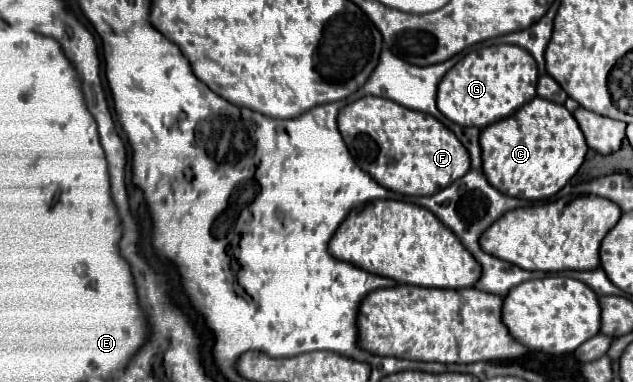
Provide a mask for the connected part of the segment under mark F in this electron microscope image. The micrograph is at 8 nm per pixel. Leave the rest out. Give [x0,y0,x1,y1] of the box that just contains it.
[339,97,469,195]

